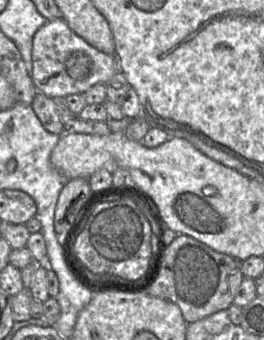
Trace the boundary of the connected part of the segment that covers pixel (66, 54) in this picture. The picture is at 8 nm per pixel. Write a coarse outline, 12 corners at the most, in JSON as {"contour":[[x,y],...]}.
{"contour":[[62,18],[33,36],[31,78],[50,98],[120,70]]}

